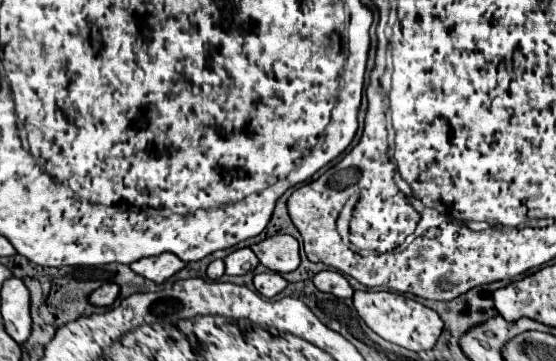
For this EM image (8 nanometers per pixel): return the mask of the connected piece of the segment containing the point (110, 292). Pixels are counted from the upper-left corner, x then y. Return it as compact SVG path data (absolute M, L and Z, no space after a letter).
M114 282L102 284L98 290L94 290L94 292L92 292L90 302L92 302L92 304L96 304L96 306L110 306L110 304L118 298L118 292L120 292L118 284L114 284Z

